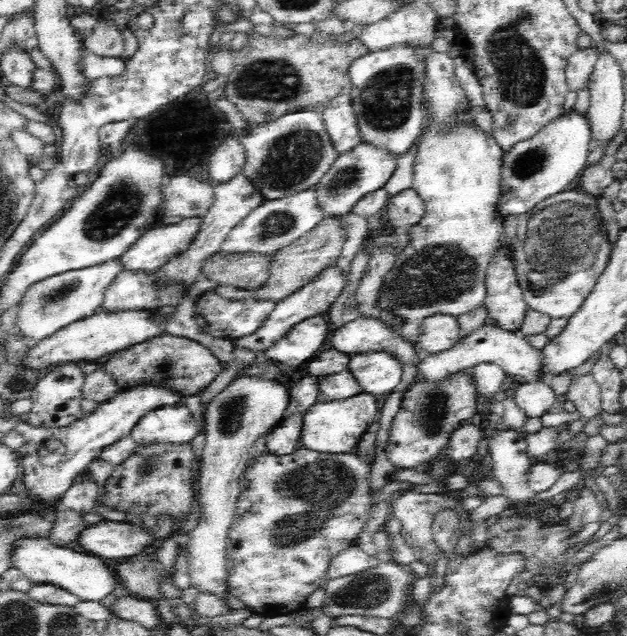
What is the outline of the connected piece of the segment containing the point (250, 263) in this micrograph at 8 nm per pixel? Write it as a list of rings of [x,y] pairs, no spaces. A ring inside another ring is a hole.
[[[254,254],[227,258],[212,256],[204,265],[203,276],[210,276],[219,284],[230,285],[253,292],[261,290],[270,279],[272,263]]]

